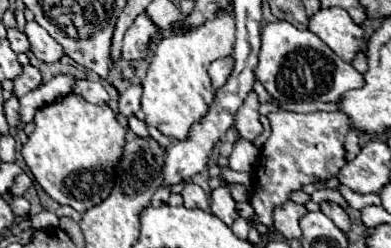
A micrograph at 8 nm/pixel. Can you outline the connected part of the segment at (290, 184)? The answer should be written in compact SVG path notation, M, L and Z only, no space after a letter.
M271 112L271 136L261 146L261 162L255 170L253 196L249 200L255 218L251 226L263 224L273 228L273 210L283 206L291 192L305 184L327 180L345 166L345 136L351 128L351 120L343 112Z

